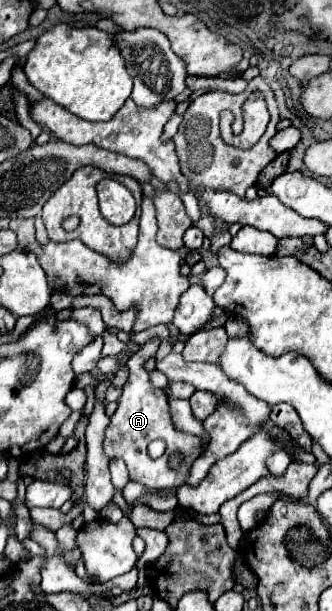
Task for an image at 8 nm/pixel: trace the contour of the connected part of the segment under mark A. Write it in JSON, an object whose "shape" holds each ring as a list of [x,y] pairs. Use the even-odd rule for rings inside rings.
{"shape":[[[154,337],[148,343],[144,343],[128,359],[126,367],[130,369],[130,375],[128,375],[128,381],[124,383],[124,387],[122,387],[122,395],[118,399],[118,409],[110,417],[110,425],[106,427],[104,455],[108,459],[114,459],[114,457],[124,459],[132,481],[140,481],[140,483],[144,483],[144,485],[148,485],[152,489],[154,487],[156,489],[160,489],[160,487],[166,489],[166,487],[174,487],[174,485],[184,483],[184,471],[188,471],[192,461],[200,455],[200,439],[194,437],[194,435],[188,435],[188,433],[182,433],[182,431],[174,429],[174,425],[170,421],[170,411],[168,411],[168,397],[166,397],[166,393],[162,389],[152,385],[150,375],[144,369],[144,363],[150,357],[156,355],[158,347],[160,347],[160,339]],[[154,439],[162,439],[166,443],[166,451],[158,459],[152,459],[152,457],[148,457],[148,453],[144,453],[148,443],[154,441]],[[172,451],[184,451],[184,463],[178,469],[170,469],[168,467],[168,455]]]}

